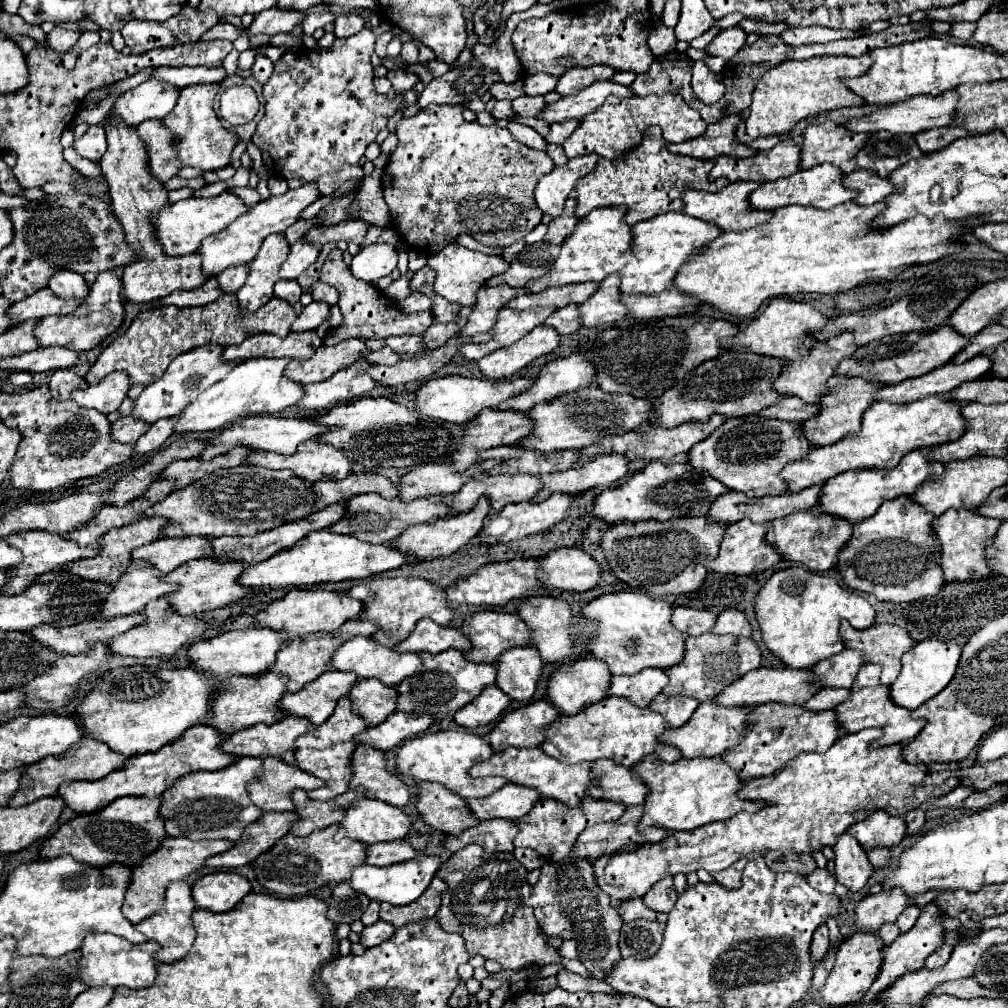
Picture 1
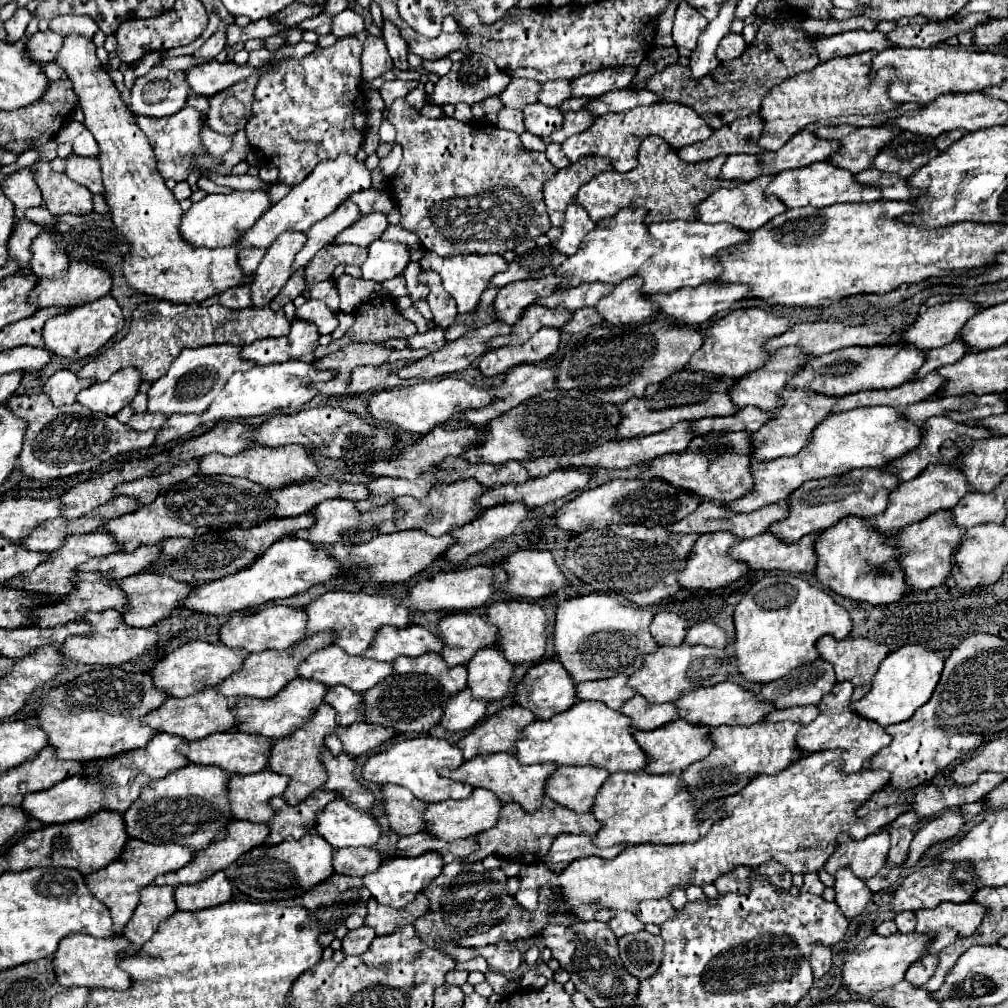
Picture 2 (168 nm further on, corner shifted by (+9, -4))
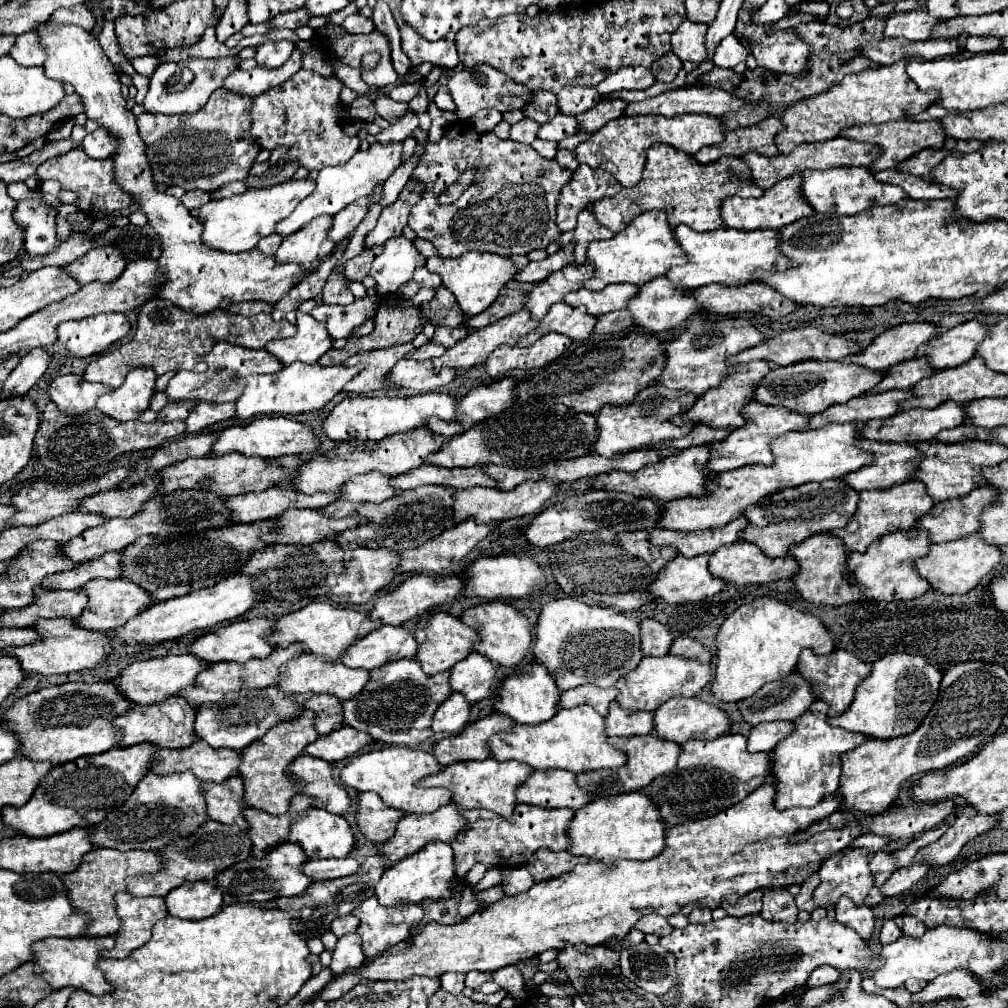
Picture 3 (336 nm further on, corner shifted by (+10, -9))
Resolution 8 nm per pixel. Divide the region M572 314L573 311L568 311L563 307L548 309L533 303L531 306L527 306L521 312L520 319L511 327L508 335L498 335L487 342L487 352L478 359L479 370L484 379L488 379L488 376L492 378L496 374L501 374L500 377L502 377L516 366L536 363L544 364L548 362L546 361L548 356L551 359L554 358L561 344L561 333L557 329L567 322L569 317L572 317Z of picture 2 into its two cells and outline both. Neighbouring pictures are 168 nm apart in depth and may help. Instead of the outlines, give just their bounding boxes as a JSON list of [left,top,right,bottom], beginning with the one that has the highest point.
[[487,304,573,349],[478,327,560,379]]

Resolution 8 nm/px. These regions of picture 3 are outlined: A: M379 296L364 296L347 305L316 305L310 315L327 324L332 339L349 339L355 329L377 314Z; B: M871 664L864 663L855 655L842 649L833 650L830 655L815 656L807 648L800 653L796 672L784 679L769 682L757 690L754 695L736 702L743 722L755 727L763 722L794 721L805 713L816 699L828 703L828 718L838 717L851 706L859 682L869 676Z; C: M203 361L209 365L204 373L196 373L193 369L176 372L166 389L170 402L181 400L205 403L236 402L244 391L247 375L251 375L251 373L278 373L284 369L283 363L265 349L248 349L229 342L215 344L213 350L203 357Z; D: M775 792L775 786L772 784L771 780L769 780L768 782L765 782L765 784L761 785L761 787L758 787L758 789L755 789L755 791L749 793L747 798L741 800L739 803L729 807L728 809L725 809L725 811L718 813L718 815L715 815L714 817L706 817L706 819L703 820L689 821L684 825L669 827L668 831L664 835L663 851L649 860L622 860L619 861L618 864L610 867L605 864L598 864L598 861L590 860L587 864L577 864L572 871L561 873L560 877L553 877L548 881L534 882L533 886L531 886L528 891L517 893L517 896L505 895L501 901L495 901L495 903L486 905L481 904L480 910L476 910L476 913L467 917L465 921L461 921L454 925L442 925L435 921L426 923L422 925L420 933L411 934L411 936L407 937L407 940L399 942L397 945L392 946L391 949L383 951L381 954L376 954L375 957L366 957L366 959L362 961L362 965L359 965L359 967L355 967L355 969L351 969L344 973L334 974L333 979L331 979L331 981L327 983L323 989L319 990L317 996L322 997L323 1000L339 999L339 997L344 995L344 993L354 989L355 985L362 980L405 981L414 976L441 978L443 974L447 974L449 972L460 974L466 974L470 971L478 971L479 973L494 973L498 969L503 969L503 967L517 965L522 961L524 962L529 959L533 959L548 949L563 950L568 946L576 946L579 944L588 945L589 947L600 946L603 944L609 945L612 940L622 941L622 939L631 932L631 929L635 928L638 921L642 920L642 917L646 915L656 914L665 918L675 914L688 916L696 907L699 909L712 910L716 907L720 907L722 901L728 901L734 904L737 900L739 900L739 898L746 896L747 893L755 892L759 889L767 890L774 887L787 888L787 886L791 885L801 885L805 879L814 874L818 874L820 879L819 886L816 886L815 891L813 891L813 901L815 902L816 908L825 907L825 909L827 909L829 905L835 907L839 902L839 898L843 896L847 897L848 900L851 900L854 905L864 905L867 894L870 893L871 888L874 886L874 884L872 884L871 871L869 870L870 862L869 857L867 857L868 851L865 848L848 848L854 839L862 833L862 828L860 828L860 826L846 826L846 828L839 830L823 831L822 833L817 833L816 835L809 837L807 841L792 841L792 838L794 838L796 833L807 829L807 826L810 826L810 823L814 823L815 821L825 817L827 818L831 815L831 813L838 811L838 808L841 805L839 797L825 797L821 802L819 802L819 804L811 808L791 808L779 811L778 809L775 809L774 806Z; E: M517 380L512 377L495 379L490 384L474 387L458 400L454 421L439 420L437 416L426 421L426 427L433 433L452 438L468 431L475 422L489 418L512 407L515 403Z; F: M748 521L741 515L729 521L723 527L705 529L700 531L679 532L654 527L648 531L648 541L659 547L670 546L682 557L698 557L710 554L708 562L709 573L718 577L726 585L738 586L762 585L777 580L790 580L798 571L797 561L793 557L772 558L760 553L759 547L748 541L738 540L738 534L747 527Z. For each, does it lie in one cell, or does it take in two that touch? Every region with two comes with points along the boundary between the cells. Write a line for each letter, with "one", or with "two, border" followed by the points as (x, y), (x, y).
A: one
B: two, border (796, 672), (811, 687), (811, 691), (816, 698)
C: one
D: two, border (847, 848), (842, 848), (829, 856), (818, 867), (817, 873)
E: one
F: two, border (738, 540), (722, 544), (710, 554)

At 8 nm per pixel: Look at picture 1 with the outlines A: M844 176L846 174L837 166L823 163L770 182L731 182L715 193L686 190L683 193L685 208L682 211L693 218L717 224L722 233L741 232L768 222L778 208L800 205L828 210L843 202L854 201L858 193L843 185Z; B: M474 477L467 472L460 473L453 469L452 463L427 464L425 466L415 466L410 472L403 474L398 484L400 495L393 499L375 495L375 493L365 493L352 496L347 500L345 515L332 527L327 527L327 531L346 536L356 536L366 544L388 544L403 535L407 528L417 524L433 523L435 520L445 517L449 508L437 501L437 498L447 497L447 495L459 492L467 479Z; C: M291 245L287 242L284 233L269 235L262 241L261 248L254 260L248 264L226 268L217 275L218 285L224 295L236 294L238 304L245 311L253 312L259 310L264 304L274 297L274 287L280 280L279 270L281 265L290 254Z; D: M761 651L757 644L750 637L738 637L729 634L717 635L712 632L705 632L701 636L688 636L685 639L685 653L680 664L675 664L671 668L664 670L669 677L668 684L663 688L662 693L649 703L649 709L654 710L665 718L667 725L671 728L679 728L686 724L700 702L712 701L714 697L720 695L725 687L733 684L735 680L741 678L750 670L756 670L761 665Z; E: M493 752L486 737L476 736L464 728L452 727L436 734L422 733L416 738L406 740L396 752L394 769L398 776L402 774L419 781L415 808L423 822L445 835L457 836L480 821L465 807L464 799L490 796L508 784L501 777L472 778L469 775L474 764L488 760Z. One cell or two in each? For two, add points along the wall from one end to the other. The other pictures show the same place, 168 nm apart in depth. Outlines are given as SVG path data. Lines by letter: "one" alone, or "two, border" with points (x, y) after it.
A: two, border (761, 182), (750, 194), (749, 204), (755, 210), (773, 211)
B: two, border (398, 497), (402, 500), (425, 496), (436, 499)
C: two, border (250, 263), (244, 284), (236, 293)
D: two, border (662, 693), (666, 695), (688, 695), (696, 697), (700, 701)
E: two, border (419, 781), (440, 783), (464, 798)

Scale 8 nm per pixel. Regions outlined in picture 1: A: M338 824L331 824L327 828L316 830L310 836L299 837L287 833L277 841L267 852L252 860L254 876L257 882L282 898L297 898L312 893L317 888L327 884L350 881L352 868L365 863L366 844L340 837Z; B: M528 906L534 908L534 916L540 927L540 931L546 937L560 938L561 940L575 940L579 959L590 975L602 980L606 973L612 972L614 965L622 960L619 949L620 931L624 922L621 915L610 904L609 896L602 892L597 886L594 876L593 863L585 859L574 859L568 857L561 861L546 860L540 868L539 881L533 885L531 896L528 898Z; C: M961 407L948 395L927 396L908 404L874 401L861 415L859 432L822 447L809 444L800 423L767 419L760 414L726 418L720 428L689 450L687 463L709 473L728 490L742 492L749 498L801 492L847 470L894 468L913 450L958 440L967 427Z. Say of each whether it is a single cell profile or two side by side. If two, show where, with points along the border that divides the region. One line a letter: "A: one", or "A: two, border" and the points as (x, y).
A: one
B: one
C: two, border (812, 447), (799, 458), (790, 460), (780, 470), (780, 477), (786, 483), (788, 492)

